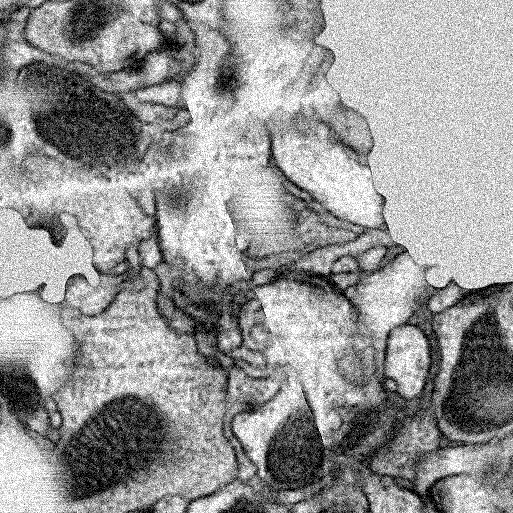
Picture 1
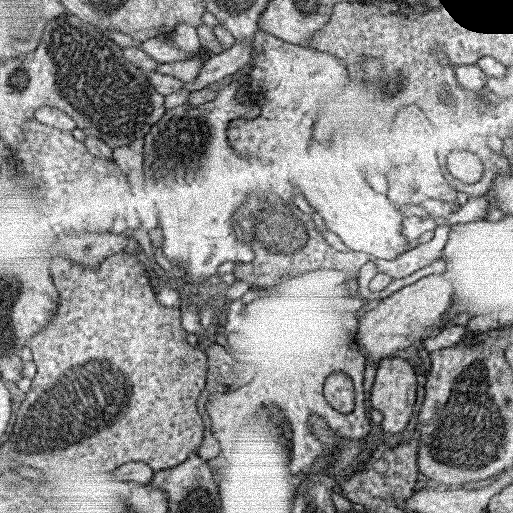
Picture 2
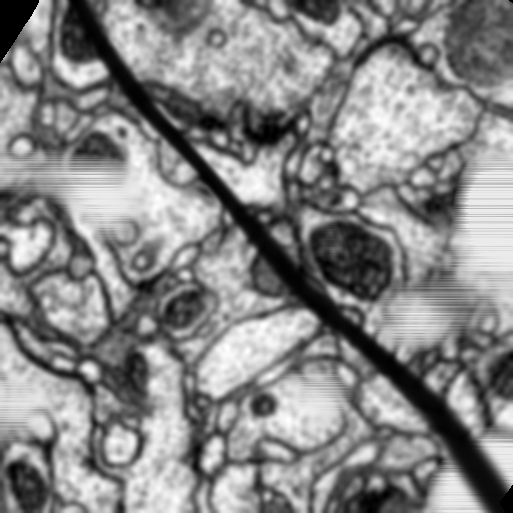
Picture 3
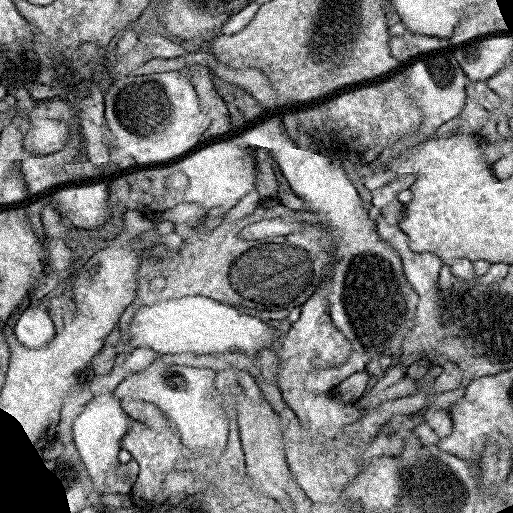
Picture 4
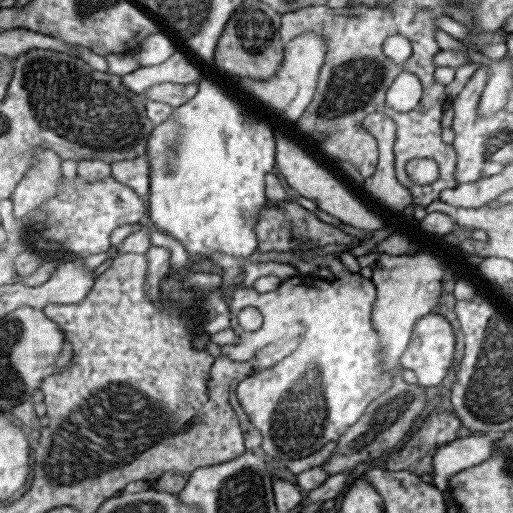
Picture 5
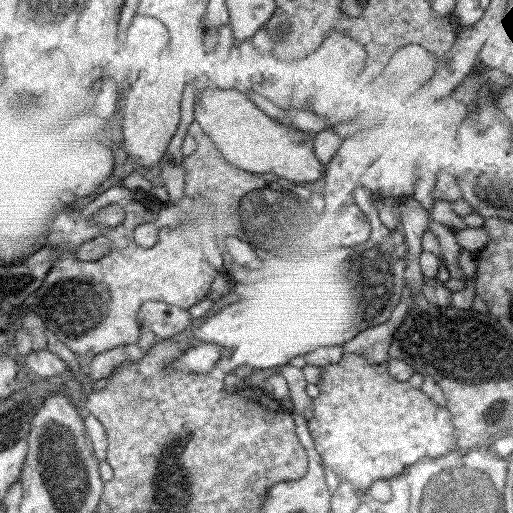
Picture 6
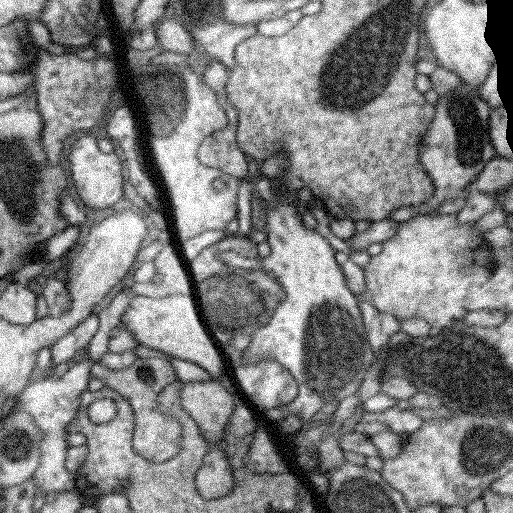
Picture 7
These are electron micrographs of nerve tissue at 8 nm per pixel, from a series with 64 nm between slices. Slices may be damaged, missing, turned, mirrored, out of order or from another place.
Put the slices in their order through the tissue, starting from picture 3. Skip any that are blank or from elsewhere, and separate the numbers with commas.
3, 4, 6, 7, 2, 1, 5

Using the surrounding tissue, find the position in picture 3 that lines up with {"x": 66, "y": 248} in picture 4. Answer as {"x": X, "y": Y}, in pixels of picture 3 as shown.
{"x": 100, "y": 363}

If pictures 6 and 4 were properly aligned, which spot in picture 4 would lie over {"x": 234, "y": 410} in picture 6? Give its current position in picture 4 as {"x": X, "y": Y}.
{"x": 323, "y": 126}

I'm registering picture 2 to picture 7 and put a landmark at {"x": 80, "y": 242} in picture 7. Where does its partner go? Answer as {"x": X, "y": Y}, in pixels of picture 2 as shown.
{"x": 431, "y": 333}

